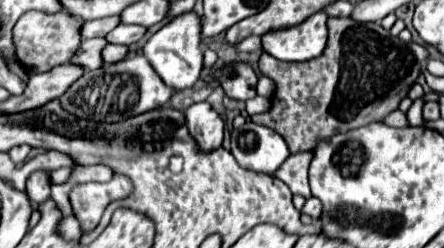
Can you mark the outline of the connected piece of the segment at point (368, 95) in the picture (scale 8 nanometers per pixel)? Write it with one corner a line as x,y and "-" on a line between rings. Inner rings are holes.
329,19
329,43
325,47
325,55
321,59
309,59
309,63
281,63
271,55
263,53
259,59
259,71
271,77
277,83
277,91
271,97
271,109
263,115
253,115
251,119
257,125
265,125
277,131
291,153
311,151
317,141
329,139
337,133
345,133
373,121
383,119
393,109
397,109
399,101
407,97
407,91
417,81
421,67
427,59
427,49
417,43
405,43
399,37
393,37
379,23
359,23
353,19

